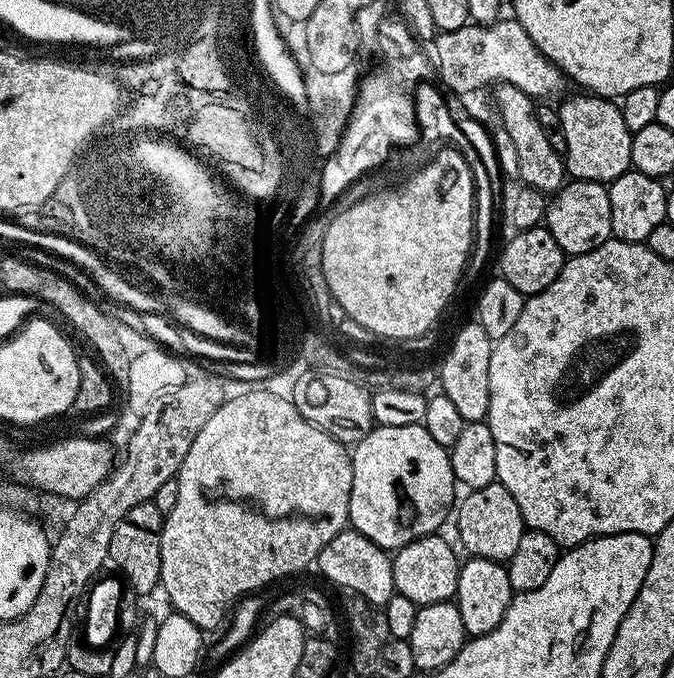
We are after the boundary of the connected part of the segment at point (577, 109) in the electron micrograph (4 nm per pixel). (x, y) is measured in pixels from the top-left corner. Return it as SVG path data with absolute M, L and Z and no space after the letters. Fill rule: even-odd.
M579 95L572 96L569 100L564 100L561 104L558 104L562 131L566 134L566 150L562 153L566 172L574 180L593 180L599 184L607 185L632 168L633 132L626 126L626 122L622 122L619 103L603 96Z

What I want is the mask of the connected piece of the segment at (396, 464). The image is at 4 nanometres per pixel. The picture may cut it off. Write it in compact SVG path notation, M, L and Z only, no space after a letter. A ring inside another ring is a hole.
M423 423L410 426L376 426L351 449L352 485L348 524L379 548L395 550L405 548L423 536L441 531L444 519L449 516L457 499L458 485L452 475L452 458L449 449L443 448L424 428Z

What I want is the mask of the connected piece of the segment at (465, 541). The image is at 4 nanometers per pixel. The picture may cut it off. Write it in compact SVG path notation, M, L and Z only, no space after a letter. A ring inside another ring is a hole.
M493 482L481 488L473 488L467 495L464 501L459 501L455 513L456 532L460 535L459 547L464 547L468 551L467 555L472 558L507 562L514 550L518 550L518 542L522 542L522 534L526 530L518 502L514 502L514 494L510 494L504 484Z

